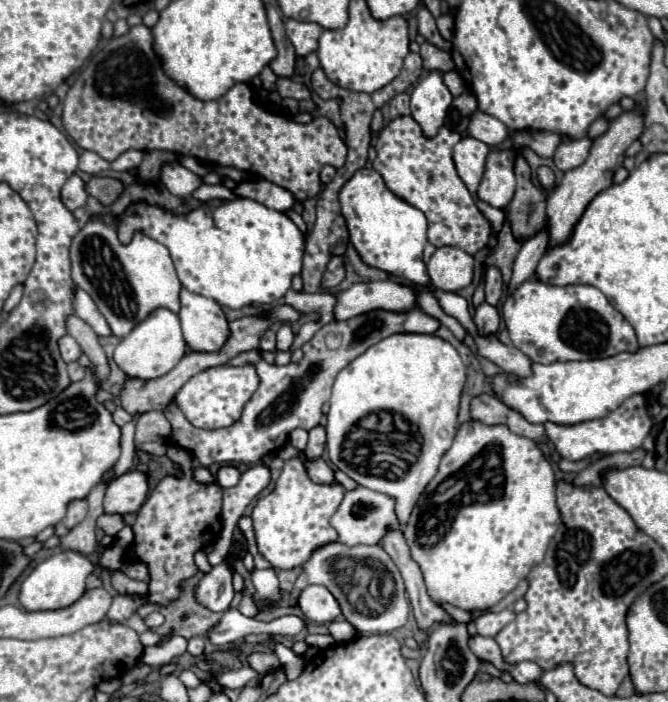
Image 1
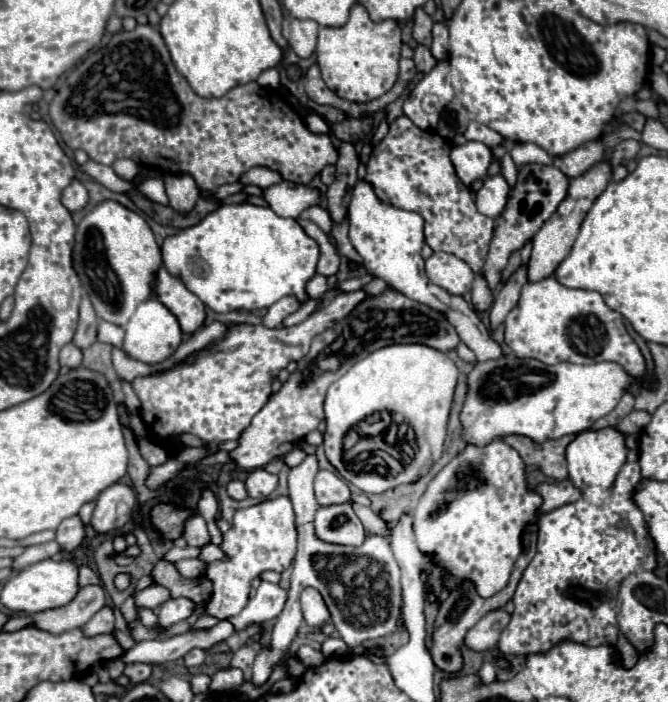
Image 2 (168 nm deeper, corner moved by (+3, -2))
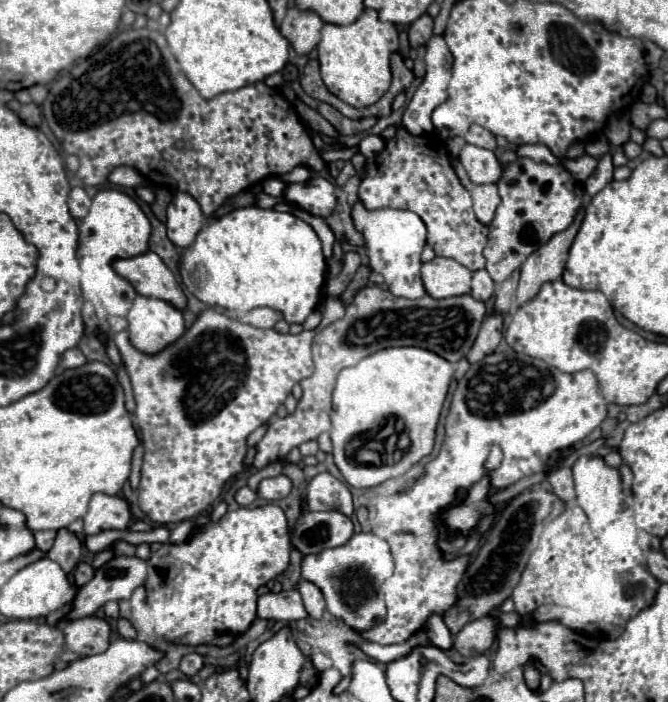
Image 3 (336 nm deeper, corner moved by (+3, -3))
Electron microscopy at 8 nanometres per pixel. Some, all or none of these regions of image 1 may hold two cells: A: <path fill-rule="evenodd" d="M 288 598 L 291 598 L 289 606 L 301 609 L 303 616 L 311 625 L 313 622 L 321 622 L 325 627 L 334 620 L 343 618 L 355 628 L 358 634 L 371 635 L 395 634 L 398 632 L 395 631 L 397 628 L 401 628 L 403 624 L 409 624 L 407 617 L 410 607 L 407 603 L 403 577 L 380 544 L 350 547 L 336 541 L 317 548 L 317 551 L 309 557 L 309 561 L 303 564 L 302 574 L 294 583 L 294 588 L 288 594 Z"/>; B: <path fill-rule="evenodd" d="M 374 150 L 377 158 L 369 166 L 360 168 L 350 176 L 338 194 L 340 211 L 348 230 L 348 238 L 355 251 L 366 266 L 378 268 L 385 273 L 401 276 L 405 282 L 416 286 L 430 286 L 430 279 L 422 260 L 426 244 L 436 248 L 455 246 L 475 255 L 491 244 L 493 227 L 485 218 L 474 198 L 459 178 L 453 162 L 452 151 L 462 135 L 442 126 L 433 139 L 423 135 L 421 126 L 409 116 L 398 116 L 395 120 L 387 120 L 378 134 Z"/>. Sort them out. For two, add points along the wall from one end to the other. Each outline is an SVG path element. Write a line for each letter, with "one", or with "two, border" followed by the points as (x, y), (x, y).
A: two, border (296, 607), (297, 596), (309, 584), (321, 584), (340, 605), (342, 617)
B: two, border (369, 165), (381, 176), (384, 183), (394, 193), (416, 207), (425, 216), (428, 242)

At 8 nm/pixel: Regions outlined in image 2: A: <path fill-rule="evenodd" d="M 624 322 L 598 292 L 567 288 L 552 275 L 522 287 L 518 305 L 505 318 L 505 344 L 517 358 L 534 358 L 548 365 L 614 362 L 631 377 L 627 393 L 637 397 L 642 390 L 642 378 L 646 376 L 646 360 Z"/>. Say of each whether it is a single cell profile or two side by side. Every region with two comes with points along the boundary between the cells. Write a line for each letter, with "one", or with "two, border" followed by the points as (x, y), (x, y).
A: one

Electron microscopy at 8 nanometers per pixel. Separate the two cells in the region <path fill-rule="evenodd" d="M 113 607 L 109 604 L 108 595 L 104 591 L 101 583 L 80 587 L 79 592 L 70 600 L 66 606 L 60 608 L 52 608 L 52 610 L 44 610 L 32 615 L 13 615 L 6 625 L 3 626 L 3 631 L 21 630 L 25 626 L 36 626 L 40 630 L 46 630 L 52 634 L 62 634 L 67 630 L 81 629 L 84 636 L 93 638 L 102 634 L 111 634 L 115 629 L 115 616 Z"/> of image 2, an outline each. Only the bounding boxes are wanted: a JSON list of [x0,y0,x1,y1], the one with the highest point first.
[[3,583,109,634],[81,604,115,638]]

